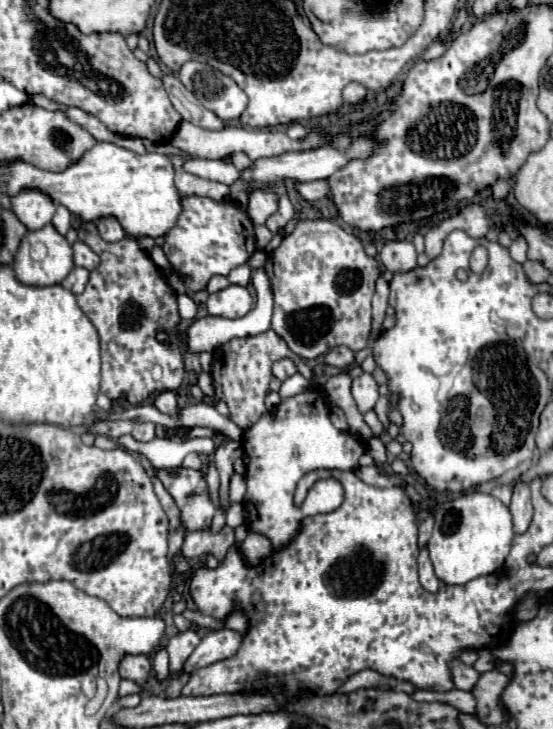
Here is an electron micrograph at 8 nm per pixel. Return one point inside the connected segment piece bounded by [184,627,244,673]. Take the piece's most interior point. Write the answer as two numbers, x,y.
218,645

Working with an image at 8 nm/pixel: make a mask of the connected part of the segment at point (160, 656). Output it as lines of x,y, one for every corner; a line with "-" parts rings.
160,649
154,657
154,663
152,663
152,669
154,669
154,675
158,677
158,683
166,683
168,681
168,653
164,649

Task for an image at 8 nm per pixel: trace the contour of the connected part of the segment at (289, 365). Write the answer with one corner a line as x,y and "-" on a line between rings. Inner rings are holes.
280,359
272,365
272,373
274,377
278,377
280,381
284,381
286,377
290,377
292,373
296,373
296,365
290,359

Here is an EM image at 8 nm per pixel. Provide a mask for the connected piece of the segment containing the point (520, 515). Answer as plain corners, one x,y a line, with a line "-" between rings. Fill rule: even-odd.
526,483
514,485
514,495
510,503
510,513
514,521
514,533
526,533
532,523
532,503
530,503
530,487

